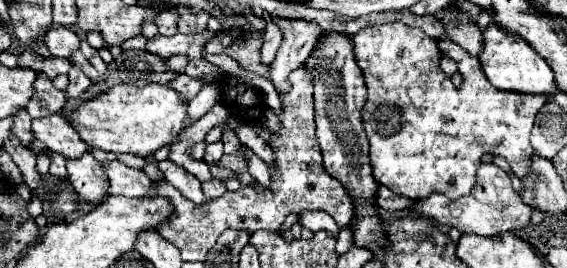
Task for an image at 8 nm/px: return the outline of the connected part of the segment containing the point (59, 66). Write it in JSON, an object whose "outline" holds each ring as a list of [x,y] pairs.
{"outline":[[[50,57],[50,59],[52,59],[52,73],[46,73],[50,79],[54,79],[60,73],[68,73],[72,67],[68,59],[56,59],[56,57]]]}

